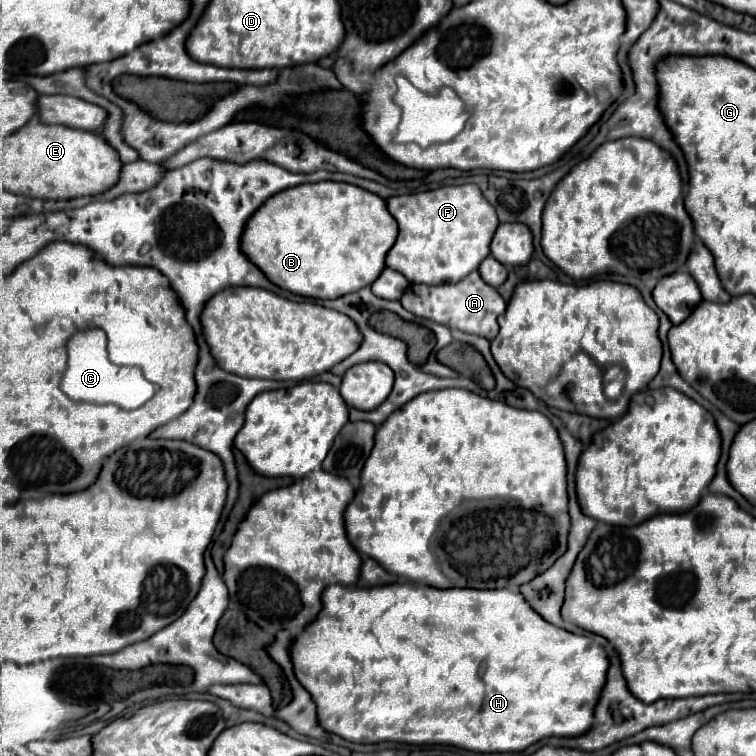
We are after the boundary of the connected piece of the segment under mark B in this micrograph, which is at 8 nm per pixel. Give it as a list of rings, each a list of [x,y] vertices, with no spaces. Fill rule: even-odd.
[[[318,181],[296,185],[284,189],[282,193],[276,193],[274,197],[268,197],[268,201],[260,205],[248,219],[242,231],[240,247],[244,255],[258,269],[262,269],[274,285],[306,297],[334,299],[372,285],[386,267],[384,259],[390,247],[394,245],[396,237],[396,219],[390,215],[386,201],[382,197],[356,185]]]

